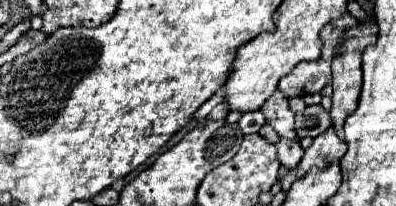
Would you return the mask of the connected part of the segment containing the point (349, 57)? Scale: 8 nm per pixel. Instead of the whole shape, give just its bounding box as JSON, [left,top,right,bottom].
[330,19,378,139]

